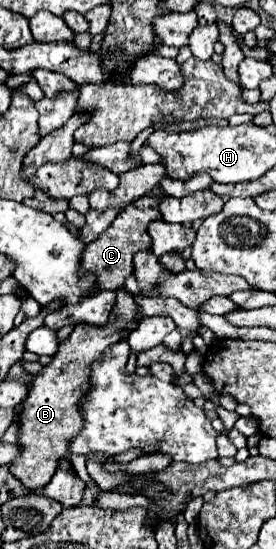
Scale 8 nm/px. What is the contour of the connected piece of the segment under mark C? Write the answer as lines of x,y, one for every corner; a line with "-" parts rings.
145,195
141,199
135,199
117,215
117,219
111,223
109,229
105,229
95,241
91,241
85,247
85,253
81,259
81,269
97,275
99,289
117,291
125,283
125,279
133,273
133,255
139,251
151,249
151,237
147,233
147,225
151,221
163,219
161,211
159,211
159,203
163,199
165,199
165,195

